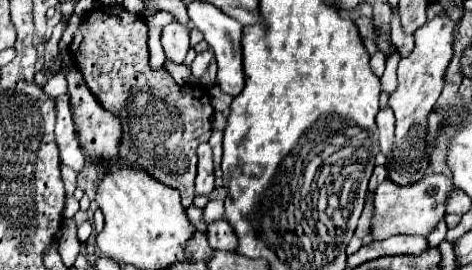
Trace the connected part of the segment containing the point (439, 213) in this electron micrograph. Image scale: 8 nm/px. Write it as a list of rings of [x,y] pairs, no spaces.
[[[426,174],[426,178],[414,182],[414,186],[394,186],[394,182],[384,180],[374,192],[374,216],[372,234],[374,240],[384,240],[394,234],[420,234],[428,236],[436,230],[438,222],[446,216],[446,196],[456,190],[454,182],[446,174]]]

